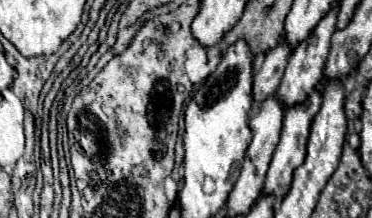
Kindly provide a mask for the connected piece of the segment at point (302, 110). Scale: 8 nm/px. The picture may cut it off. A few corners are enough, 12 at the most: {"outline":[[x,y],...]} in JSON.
{"outline":[[322,94],[286,112],[262,192],[278,200],[306,158],[312,118]]}

